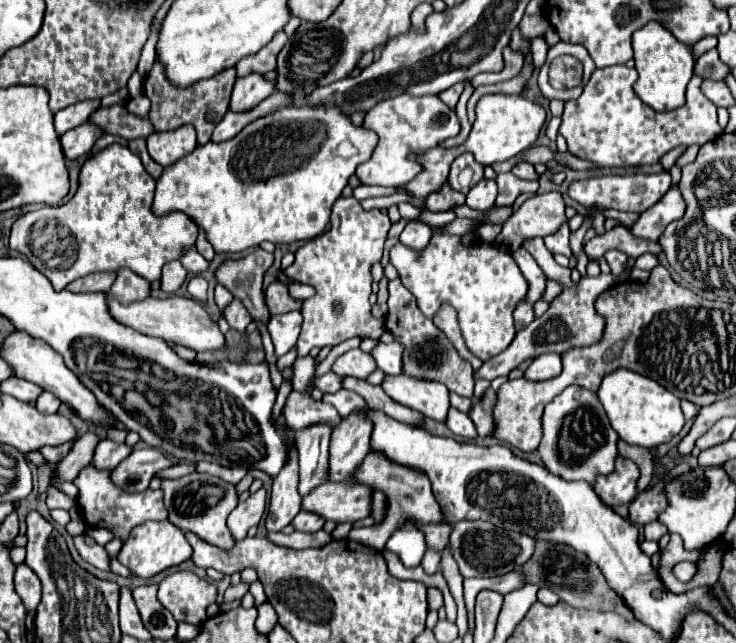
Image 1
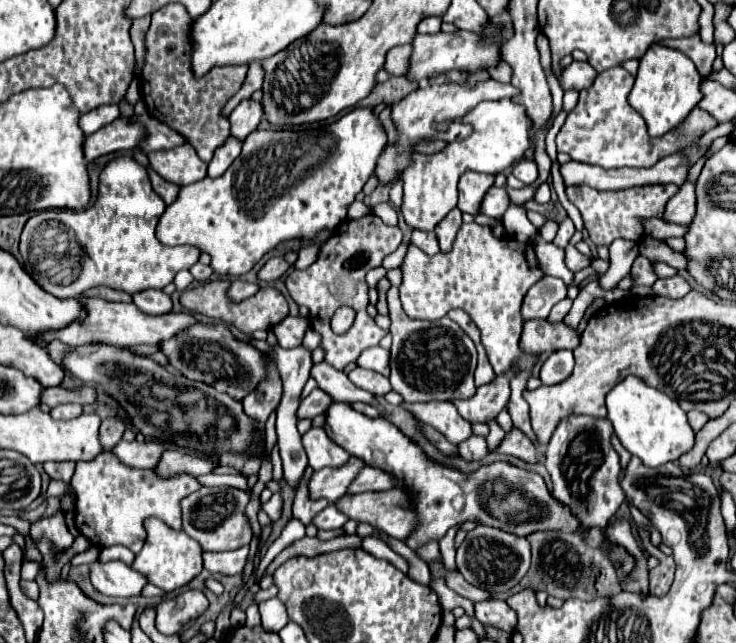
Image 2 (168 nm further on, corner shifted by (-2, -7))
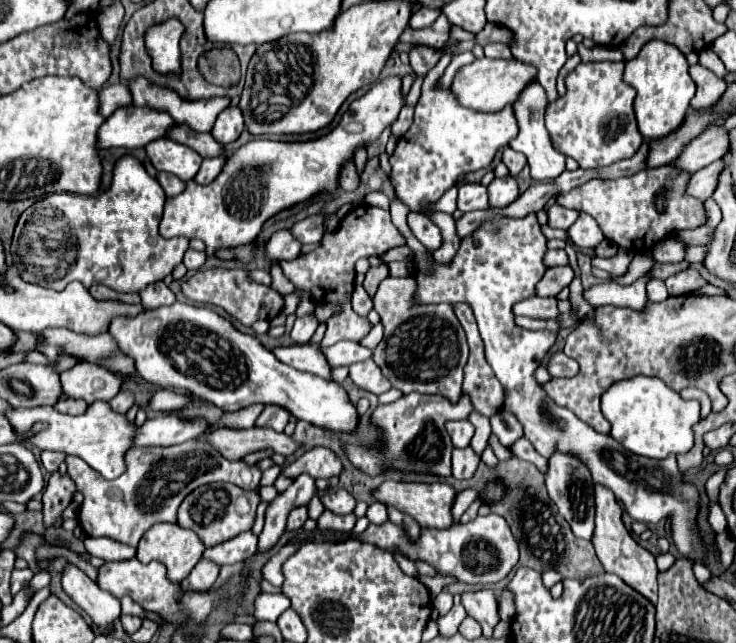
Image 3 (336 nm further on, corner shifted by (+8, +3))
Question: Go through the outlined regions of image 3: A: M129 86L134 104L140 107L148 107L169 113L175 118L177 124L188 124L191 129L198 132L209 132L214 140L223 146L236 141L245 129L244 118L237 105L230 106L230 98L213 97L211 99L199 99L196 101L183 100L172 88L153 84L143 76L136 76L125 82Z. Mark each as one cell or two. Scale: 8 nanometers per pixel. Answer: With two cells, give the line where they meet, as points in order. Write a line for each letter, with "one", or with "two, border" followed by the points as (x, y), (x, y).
A: two, border (229, 106), (226, 106), (217, 115), (210, 131)

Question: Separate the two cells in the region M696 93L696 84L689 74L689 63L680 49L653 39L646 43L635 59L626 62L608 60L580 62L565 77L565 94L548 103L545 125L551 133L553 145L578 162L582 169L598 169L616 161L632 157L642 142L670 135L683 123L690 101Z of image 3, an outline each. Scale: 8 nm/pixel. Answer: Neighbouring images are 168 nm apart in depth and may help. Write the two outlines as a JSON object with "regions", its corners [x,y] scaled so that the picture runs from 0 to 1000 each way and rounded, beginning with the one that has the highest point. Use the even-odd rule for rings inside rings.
{"regions":[[[[891,61],[878,67],[863,92],[849,96],[846,124],[865,142],[860,168],[867,201],[878,219],[910,210],[939,171],[938,157],[946,145],[946,131],[936,115],[932,87],[910,67]]],[[[788,96],[768,120],[768,146],[745,160],[740,194],[751,226],[785,252],[791,263],[813,263],[859,244],[875,212],[867,201],[860,160],[865,142],[846,124],[849,96]]]]}

